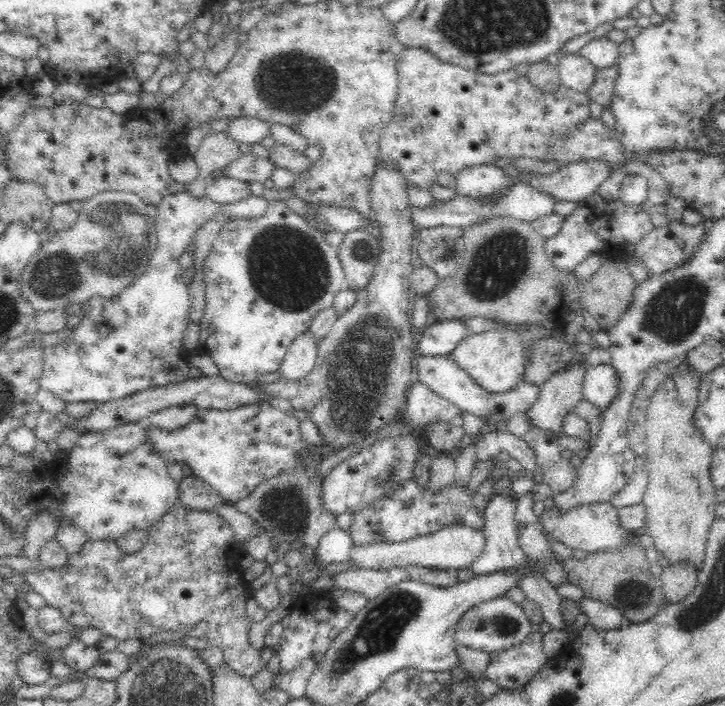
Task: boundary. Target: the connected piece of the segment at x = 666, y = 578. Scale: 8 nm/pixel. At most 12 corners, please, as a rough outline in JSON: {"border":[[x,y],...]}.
{"border":[[692,563],[664,568],[659,578],[670,605],[697,586]]}

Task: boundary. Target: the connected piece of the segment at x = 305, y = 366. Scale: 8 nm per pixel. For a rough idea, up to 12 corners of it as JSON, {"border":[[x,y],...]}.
{"border":[[309,331],[292,341],[278,368],[283,380],[297,381],[318,360]]}

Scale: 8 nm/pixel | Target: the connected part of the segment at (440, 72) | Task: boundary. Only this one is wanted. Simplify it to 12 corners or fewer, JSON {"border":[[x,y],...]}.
{"border":[[405,47],[377,160],[429,190],[548,162],[591,118],[564,86]]}

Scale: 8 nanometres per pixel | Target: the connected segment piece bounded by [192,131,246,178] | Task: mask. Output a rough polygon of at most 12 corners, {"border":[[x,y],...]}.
{"border":[[226,131],[209,134],[192,154],[197,177],[212,175],[246,148]]}

